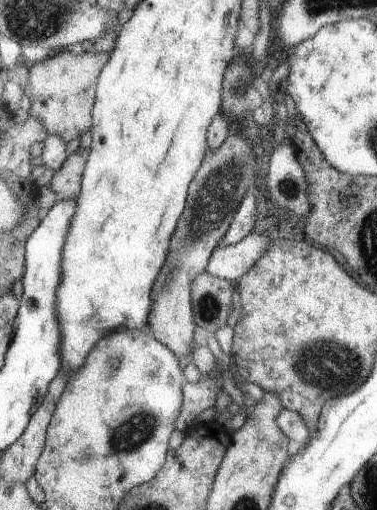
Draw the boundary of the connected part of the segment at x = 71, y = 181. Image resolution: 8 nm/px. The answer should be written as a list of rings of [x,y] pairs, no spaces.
[[[90,147],[82,150],[77,149],[67,158],[63,167],[56,171],[49,183],[49,189],[57,195],[57,200],[67,198],[77,200],[81,195],[84,171],[89,156]]]

